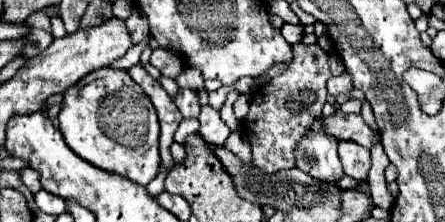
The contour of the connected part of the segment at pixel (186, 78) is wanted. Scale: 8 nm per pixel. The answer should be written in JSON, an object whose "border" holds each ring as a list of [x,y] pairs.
{"border":[[[184,66],[184,70],[176,76],[176,84],[180,88],[192,88],[192,90],[202,90],[204,88],[204,78],[202,78],[202,72],[200,70],[194,70],[194,68],[188,68]]]}

